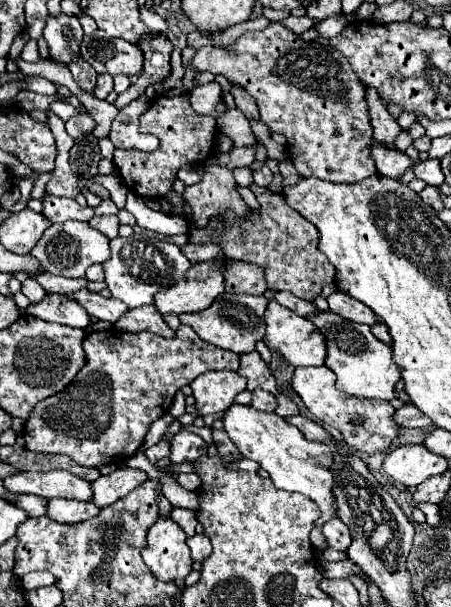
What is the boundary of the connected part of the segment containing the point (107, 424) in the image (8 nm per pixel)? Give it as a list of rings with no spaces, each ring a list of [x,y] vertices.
[[[179,326],[175,338],[159,338],[159,334],[151,332],[137,332],[137,334],[117,330],[91,332],[85,338],[83,348],[87,364],[79,370],[79,374],[63,392],[49,396],[31,410],[31,416],[27,418],[23,430],[29,450],[45,454],[49,452],[65,454],[81,466],[103,466],[125,462],[139,450],[151,422],[169,410],[175,394],[183,386],[191,384],[197,376],[201,376],[207,370],[235,372],[239,368],[239,356],[235,352],[207,344],[189,326]]]

